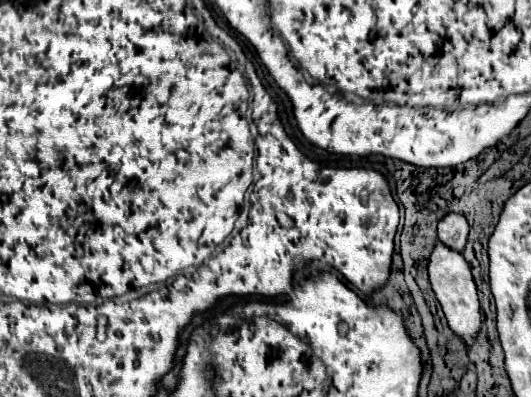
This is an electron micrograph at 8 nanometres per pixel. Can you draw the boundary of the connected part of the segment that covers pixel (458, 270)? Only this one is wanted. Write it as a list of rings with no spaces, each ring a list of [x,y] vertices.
[[[436,243],[436,249],[430,255],[430,263],[428,263],[428,275],[430,275],[430,283],[432,289],[436,293],[436,299],[442,305],[442,311],[448,319],[450,329],[462,339],[462,341],[470,341],[476,339],[480,329],[482,329],[482,315],[480,315],[480,299],[478,299],[478,287],[476,281],[472,277],[472,271],[468,267],[468,263],[464,261],[462,255],[456,255],[454,251],[448,251],[448,247],[444,247],[442,243]]]

